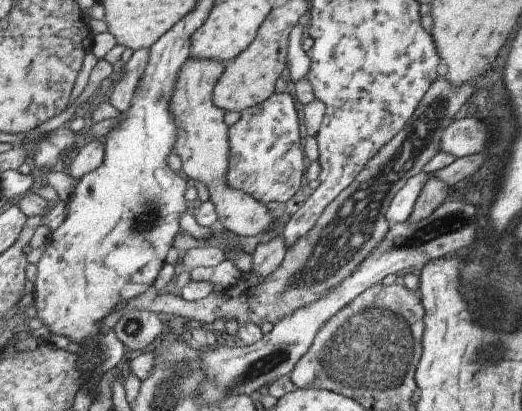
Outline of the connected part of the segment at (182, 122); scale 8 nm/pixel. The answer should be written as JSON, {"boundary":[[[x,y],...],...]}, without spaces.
{"boundary":[[[190,59],[180,67],[180,75],[176,89],[172,91],[172,115],[176,115],[176,125],[180,125],[180,133],[174,145],[174,154],[180,157],[184,173],[194,181],[206,185],[210,200],[218,215],[218,225],[226,227],[236,236],[256,236],[265,233],[272,223],[272,212],[262,203],[248,196],[240,189],[232,189],[228,185],[228,153],[230,145],[228,131],[230,126],[224,121],[225,112],[212,103],[212,91],[216,81],[220,79],[226,64],[204,59]]]}

